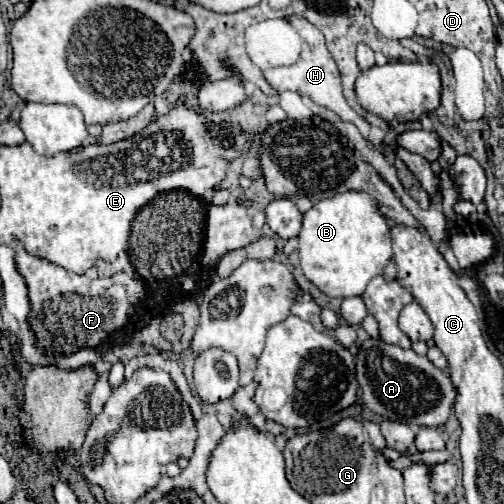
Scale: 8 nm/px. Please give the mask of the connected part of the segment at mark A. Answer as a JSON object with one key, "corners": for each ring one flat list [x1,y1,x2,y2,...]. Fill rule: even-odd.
{"corners":[[367,338,365,342,361,342,359,354,355,356,355,372,357,372,357,382,363,390,361,398,373,414,379,414,387,420,403,422,403,424,417,422,419,426,443,426,451,414,451,406,455,402,455,386,451,384,449,374,435,368,427,360,427,356,417,356,413,350,405,350,405,348,387,344,383,340]]}

